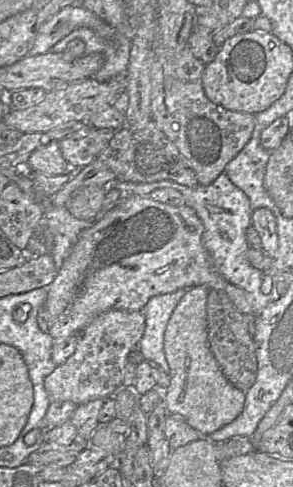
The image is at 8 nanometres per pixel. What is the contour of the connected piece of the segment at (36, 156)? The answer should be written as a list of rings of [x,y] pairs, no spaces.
[[[51,141],[31,153],[26,170],[57,176],[66,173],[69,169],[70,166],[61,154],[58,141]]]

